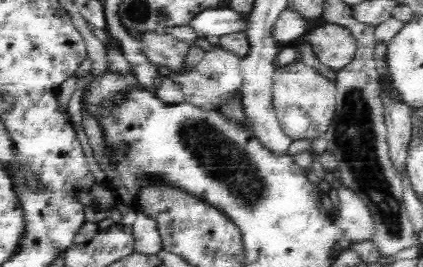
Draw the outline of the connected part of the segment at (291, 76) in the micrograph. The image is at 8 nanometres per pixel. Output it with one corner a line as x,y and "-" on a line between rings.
302,61
277,66
272,77
273,110
280,128
292,140
314,139
322,136
335,113
335,83

